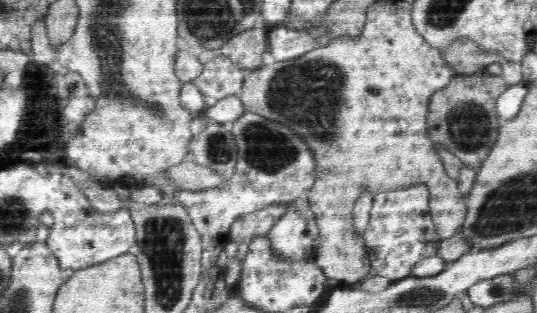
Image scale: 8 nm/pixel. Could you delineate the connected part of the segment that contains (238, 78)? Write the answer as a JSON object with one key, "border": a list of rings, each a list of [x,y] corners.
{"border":[[[218,54],[216,59],[203,66],[203,71],[194,84],[202,94],[222,100],[226,96],[240,96],[244,84],[244,70],[233,64],[226,56]]]}

